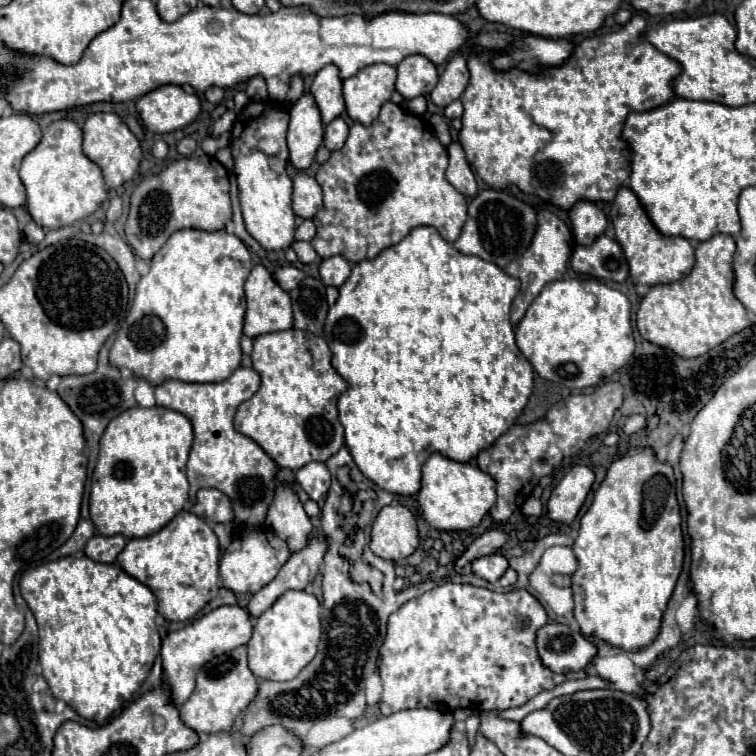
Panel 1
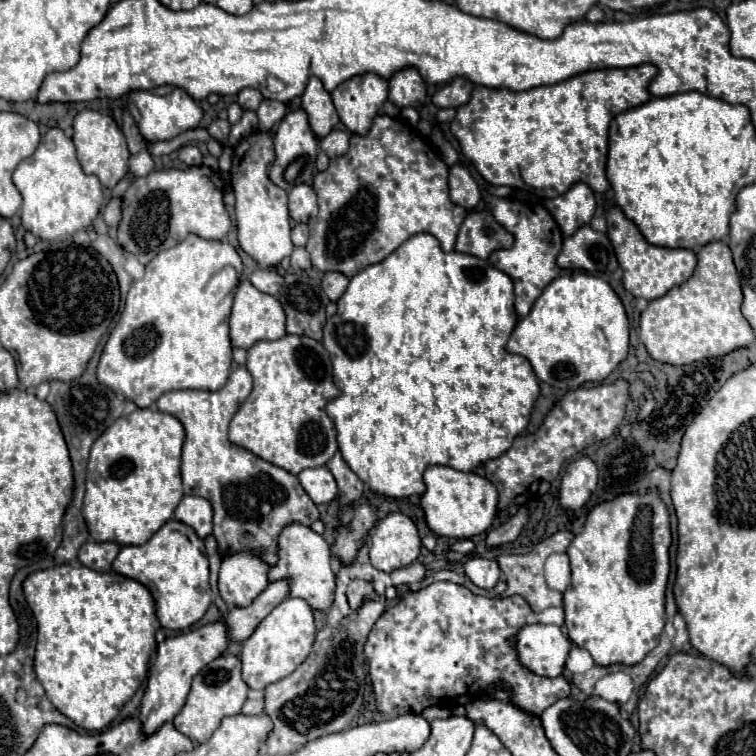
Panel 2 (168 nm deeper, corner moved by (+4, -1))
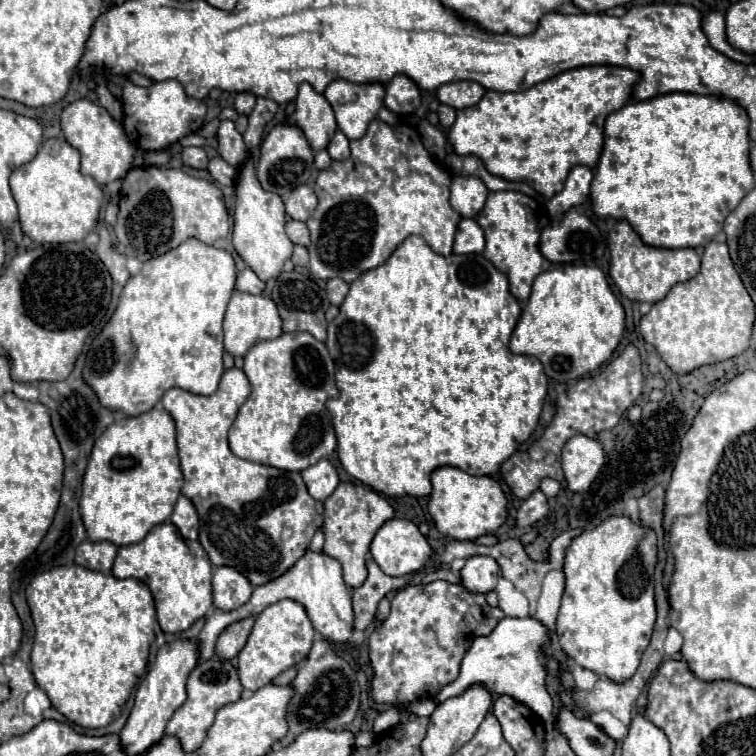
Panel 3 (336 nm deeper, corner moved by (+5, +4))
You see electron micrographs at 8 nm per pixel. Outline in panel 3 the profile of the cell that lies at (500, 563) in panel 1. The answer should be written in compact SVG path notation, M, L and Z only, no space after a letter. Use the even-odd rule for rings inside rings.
M469 557L461 569L461 585L471 593L489 593L499 579L499 565L493 557Z

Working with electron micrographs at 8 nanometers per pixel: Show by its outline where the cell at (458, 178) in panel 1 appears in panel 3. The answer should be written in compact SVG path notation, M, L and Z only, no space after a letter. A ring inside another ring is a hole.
M453 177L451 205L461 217L477 217L483 209L489 189L479 177Z

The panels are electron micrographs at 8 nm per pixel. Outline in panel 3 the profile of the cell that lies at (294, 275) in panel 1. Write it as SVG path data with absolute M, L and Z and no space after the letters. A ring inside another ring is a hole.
M249 267L237 273L237 283L235 283L235 289L237 291L251 293L251 295L259 295L263 291L263 287L265 287L265 283Z

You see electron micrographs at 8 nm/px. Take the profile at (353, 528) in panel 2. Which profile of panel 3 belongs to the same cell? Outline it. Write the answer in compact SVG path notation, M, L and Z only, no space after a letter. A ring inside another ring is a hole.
M339 483L339 487L327 497L325 501L325 523L323 523L323 533L325 533L325 553L333 559L337 559L343 567L343 579L349 587L361 587L363 581L367 579L367 551L369 545L379 531L379 527L393 519L395 511L387 503L385 497L375 493L373 489L357 483Z

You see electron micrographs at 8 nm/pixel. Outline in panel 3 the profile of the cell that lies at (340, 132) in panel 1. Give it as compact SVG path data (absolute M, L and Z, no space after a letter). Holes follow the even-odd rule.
M337 131L335 137L333 137L333 141L329 143L327 151L329 151L331 159L335 159L335 161L347 159L349 157L349 139L341 131Z

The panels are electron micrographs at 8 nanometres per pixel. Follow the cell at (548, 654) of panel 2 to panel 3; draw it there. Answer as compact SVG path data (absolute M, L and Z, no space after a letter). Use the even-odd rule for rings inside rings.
M503 617L489 635L481 635L481 637L473 639L469 651L463 655L457 679L447 683L433 697L433 701L441 703L441 701L461 693L461 689L467 689L469 685L473 685L473 681L485 681L485 685L489 685L489 689L493 689L493 693L509 695L515 701L527 705L543 721L551 721L553 703L545 689L545 647L547 647L547 643L549 643L549 633L537 619Z

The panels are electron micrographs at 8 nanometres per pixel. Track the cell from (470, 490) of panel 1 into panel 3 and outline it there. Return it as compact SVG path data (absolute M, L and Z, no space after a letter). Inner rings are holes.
M439 467L431 475L433 491L429 497L429 513L437 531L457 541L475 541L499 529L507 519L507 497L499 483L491 477L473 477L457 467Z

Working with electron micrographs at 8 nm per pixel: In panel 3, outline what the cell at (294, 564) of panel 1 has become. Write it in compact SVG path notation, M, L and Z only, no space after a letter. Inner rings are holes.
M247 617L245 621L237 621L233 625L229 625L229 629L225 629L215 645L215 653L219 659L223 661L231 661L233 657L237 657L237 653L243 649L249 633L253 627L253 617Z

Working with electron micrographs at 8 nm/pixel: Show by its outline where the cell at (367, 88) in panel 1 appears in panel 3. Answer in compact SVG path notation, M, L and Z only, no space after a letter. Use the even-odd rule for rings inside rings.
M335 79L327 85L323 95L331 103L337 125L345 137L361 139L383 107L385 87L381 83L357 85L345 79Z

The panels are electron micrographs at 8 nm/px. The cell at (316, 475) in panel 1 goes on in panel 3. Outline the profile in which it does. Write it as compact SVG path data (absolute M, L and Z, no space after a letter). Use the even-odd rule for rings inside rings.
M321 459L319 463L307 467L305 471L301 471L301 475L303 475L303 481L307 483L311 497L317 501L325 501L339 485L339 475L327 459Z

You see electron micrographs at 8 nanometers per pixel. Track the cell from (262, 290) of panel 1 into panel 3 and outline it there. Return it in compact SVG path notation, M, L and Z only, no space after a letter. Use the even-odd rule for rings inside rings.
M233 293L223 321L225 331L225 351L233 357L245 357L245 353L259 341L275 339L281 331L281 317L277 313L277 307L273 305L273 299L263 295L251 295L251 293Z

